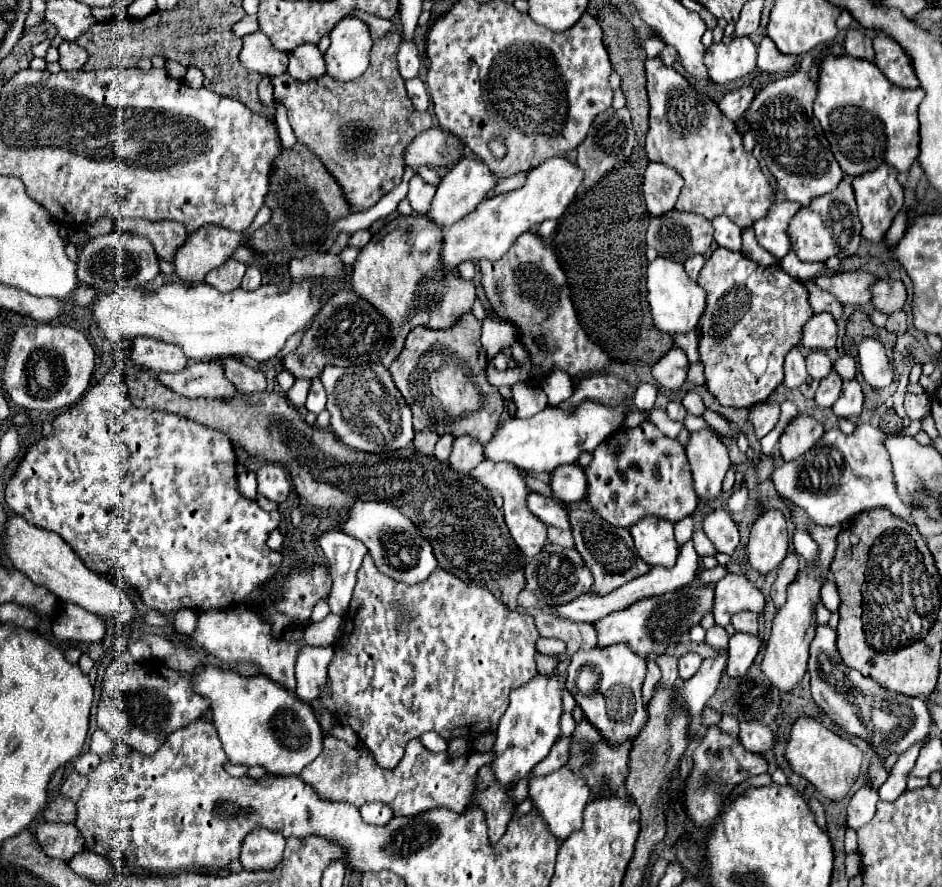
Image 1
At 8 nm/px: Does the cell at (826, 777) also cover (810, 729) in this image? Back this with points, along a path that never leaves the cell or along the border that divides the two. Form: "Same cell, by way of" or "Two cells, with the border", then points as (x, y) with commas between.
Same cell, by way of (809, 756)

